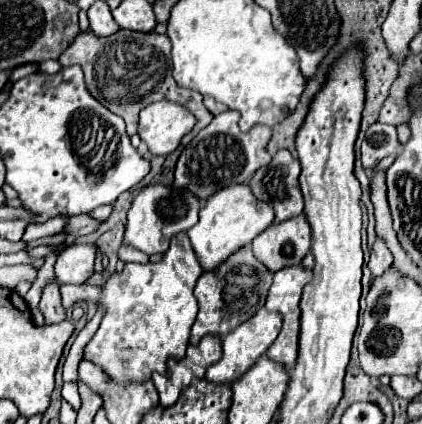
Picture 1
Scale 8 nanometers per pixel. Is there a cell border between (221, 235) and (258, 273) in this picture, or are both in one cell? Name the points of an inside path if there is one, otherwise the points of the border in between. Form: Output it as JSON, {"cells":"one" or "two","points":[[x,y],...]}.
{"cells":"two","points":[[204,270],[216,269],[223,261],[226,261],[226,258],[230,257],[230,254],[234,253],[234,250],[250,245]]}

